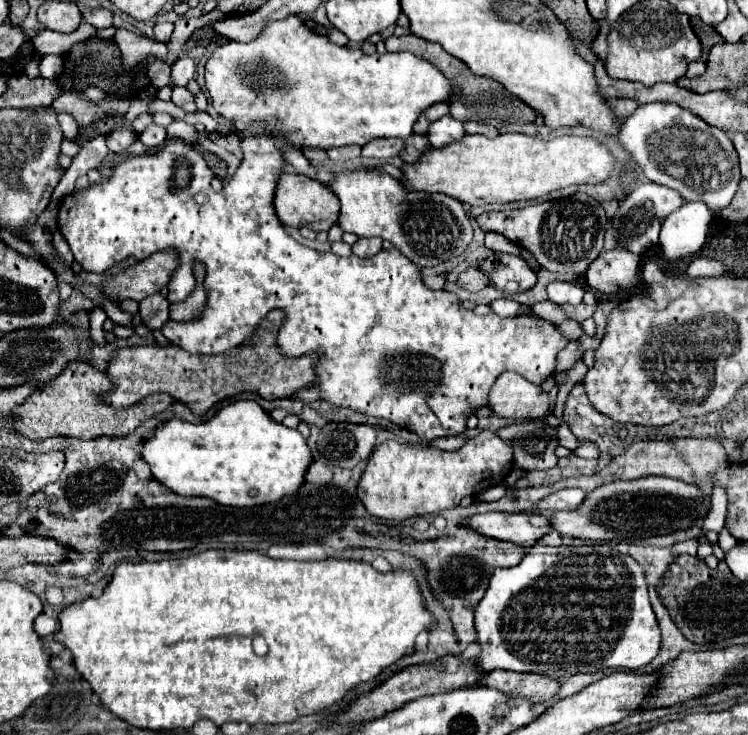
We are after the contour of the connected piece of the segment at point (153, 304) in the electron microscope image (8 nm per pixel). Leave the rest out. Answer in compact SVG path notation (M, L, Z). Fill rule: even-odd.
M162 293L142 299L140 301L142 323L152 331L162 329L162 325L168 321L168 309L170 309L170 303L166 297L162 297Z

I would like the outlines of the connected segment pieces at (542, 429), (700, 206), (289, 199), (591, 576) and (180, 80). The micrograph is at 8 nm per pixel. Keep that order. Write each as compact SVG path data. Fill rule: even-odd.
M524 421L524 423L512 423L496 431L496 435L502 441L508 441L514 449L514 461L522 469L550 469L554 465L554 449L558 447L558 435L556 429L550 427L544 421Z
M686 201L678 211L670 213L660 231L660 245L668 261L696 253L708 233L712 213L702 201Z
M284 173L278 181L276 187L276 213L282 225L288 227L308 227L318 231L330 231L332 225L336 225L336 215L340 215L340 201L328 191L328 185L322 185L316 179L310 179L306 175L294 175L294 173Z
M586 545L586 547L566 547L560 553L550 553L550 555L526 555L516 567L506 567L506 569L496 569L490 577L488 583L488 593L482 597L482 601L476 605L474 611L474 627L476 627L476 641L480 643L480 653L474 659L480 659L480 667L484 671L492 669L506 669L506 671L524 671L524 673L538 673L538 675L548 675L552 679L568 679L576 673L596 673L602 669L628 669L636 671L644 665L648 665L660 651L660 627L656 621L656 615L652 611L650 599L648 599L648 589L646 589L646 579L644 579L644 569L630 557L622 555L616 549L604 547L604 545Z
M182 55L170 69L172 69L170 79L172 79L172 85L176 87L186 87L188 81L194 77L194 61L190 55Z

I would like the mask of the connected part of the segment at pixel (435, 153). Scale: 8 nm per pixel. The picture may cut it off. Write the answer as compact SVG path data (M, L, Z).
M506 133L494 139L464 135L448 147L428 149L416 163L402 165L402 185L408 191L444 193L468 205L490 205L536 199L554 189L580 183L602 183L610 177L616 161L604 143L588 137L556 137L542 141L520 133Z

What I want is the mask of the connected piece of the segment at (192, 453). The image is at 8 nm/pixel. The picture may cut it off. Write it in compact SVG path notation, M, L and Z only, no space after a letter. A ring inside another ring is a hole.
M240 399L220 407L220 411L204 423L188 423L182 419L170 419L156 433L144 441L142 459L150 465L152 477L186 497L210 497L220 505L232 507L254 507L274 503L286 495L298 491L304 483L304 473L312 463L312 453L306 439L282 423L276 423L256 401Z

